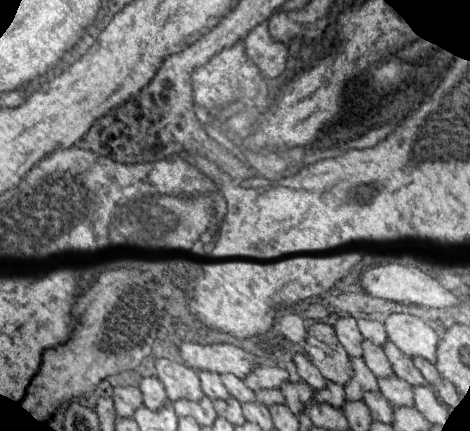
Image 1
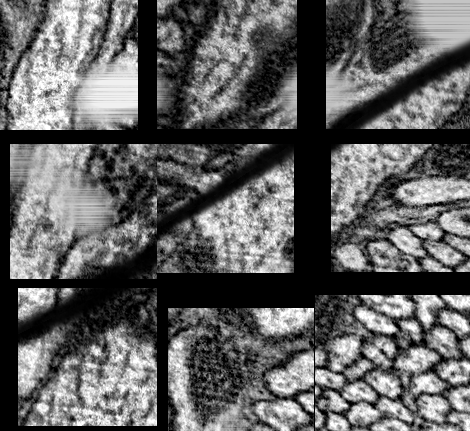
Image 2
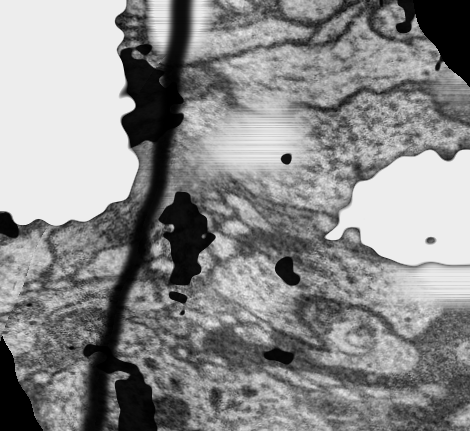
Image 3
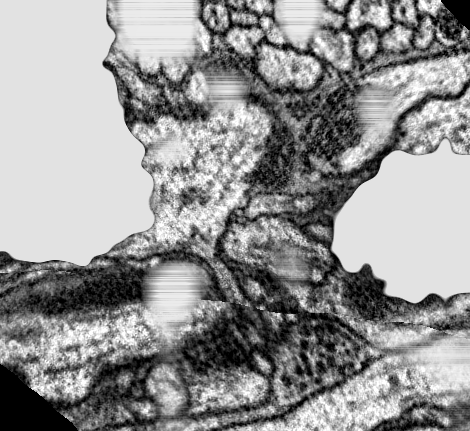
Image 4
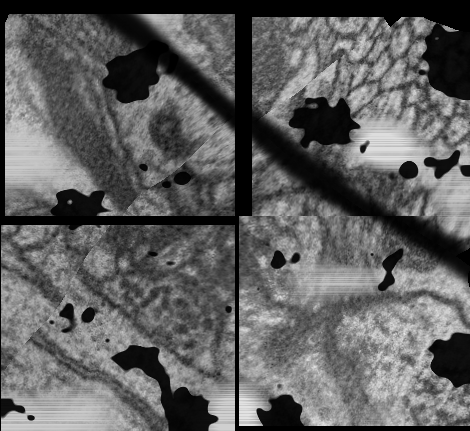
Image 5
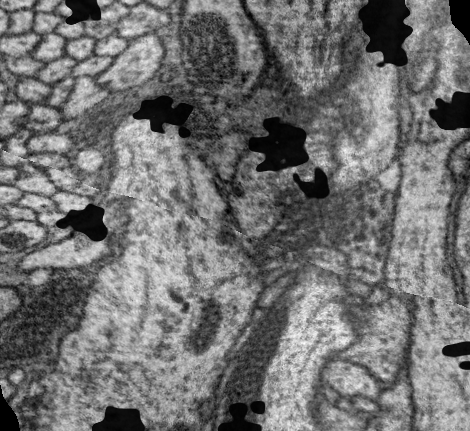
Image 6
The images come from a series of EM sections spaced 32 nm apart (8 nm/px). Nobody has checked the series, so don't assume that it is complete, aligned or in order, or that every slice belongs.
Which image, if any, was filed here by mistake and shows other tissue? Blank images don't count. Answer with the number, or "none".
3

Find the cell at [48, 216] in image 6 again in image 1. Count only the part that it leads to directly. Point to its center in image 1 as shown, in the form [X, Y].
[373, 331]

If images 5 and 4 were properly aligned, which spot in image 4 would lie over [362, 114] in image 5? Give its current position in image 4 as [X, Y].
[168, 66]

